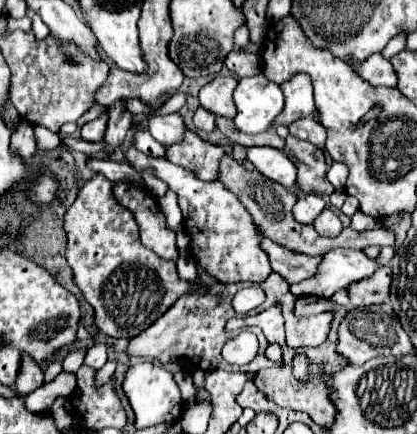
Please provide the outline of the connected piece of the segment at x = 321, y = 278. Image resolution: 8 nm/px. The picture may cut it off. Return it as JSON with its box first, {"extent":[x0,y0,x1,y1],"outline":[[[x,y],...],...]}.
{"extent":[290,249,378,299],"outline":[[[332,249],[322,255],[318,273],[306,281],[290,285],[290,291],[296,297],[316,295],[328,299],[338,289],[350,285],[352,281],[370,277],[378,269],[374,259],[368,259],[362,251],[356,249]]]}

